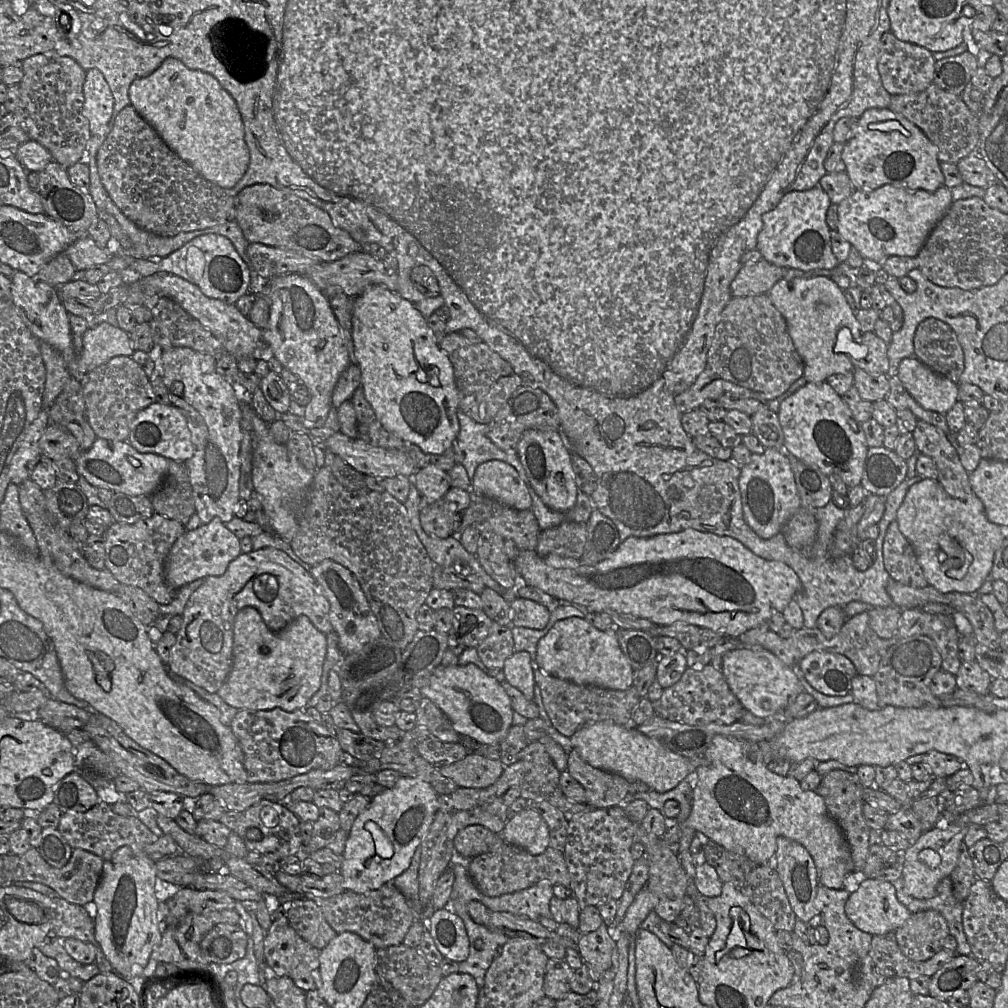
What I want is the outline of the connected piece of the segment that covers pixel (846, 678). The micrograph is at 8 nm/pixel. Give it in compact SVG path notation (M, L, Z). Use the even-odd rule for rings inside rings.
M815 650L798 664L808 683L829 696L844 696L851 691L852 679L858 674L852 661L839 653Z

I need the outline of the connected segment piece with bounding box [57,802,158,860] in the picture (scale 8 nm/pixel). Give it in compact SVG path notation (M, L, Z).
M100 802L87 811L62 813L57 830L73 848L80 848L108 860L122 846L130 846L136 854L147 855L147 847L158 840L135 815L124 816L113 811L107 803Z

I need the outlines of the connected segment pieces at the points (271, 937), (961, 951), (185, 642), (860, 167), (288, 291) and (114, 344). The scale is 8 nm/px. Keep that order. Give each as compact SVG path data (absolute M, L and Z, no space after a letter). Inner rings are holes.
M286 915L273 921L264 938L264 959L278 976L287 976L308 991L315 989L313 971L319 966L319 949L302 939L289 925Z
M949 877L941 880L937 886L937 893L930 899L917 899L908 895L905 884L892 883L896 887L897 899L911 913L925 910L936 910L945 918L950 935L957 941L957 955L971 955L971 947L967 940L963 926L964 902L958 901L952 891L952 881Z
M266 547L261 548L256 551L251 551L249 553L241 553L237 558L232 560L225 571L221 576L211 576L204 579L202 585L198 587L190 596L184 611L182 613L182 624L181 629L176 634L176 641L173 645L170 653L170 659L168 664L166 665L172 672L175 674L184 677L194 683L195 685L205 689L209 693L216 693L218 689L222 686L222 684L227 679L229 672L232 667L233 661L233 626L235 617L241 609L245 607L253 607L255 608L261 615L263 621L267 625L267 627L274 631L280 631L285 628L292 620L297 618L300 615L305 615L309 618L311 623L323 634L327 635L333 631L332 624L330 622L330 603L326 596L323 593L322 587L319 583L312 577L309 571L301 567L298 563L292 560L285 552L281 550L277 550L274 548Z
M870 108L857 119L851 137L844 143L842 160L845 172L857 190L874 190L883 185L934 192L944 186L944 176L938 159L938 148L904 116L889 108Z
M291 273L291 274L284 274L280 276L276 276L274 278L271 278L267 280L266 282L266 290L265 295L269 299L269 319L267 326L262 330L262 337L263 341L266 345L266 347L262 348L261 350L265 350L266 352L270 352L281 364L282 366L289 370L291 373L293 373L295 376L299 378L301 383L306 386L306 388L309 391L310 394L310 401L309 403L304 407L305 412L303 415L303 419L305 421L305 425L308 428L315 428L315 427L321 427L329 413L329 410L333 407L332 406L332 393L334 390L334 387L341 376L341 374L346 370L346 368L350 365L349 358L348 358L348 352L347 347L344 343L343 337L341 335L341 330L339 327L339 324L335 318L335 315L333 314L333 311L325 298L323 292L318 289L315 284L305 275L297 274L297 273Z
M109 323L91 326L83 335L83 347L77 359L78 373L85 375L116 356L131 357L134 351L129 333L119 326Z

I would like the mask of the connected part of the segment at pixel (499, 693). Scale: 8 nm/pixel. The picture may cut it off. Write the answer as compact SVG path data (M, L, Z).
M473 663L440 665L427 678L421 695L441 709L463 739L472 740L473 743L494 744L502 740L512 726L514 710L506 691L499 681Z

